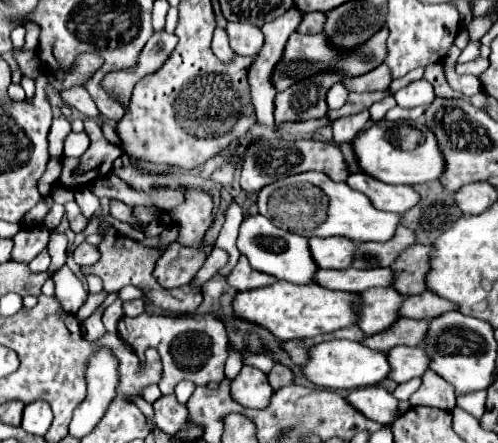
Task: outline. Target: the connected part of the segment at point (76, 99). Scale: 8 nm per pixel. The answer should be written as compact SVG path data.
M71 87L66 91L61 91L60 95L65 104L81 111L86 117L97 117L99 111L91 99L91 95L83 87Z

